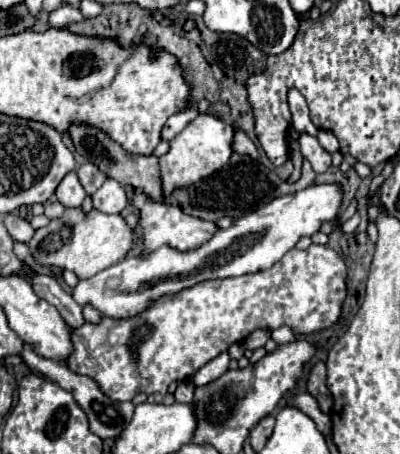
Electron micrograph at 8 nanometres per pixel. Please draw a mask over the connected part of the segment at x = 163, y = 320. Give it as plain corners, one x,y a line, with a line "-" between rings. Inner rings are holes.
312,244
308,250
292,248
282,260
272,268
244,274
228,280
204,280
176,294
152,300
150,306
132,318
110,318
102,316
98,324
84,322
72,328
72,354
66,358
66,366
76,372
96,380
100,390
116,400
132,400
138,392
144,394
166,394
172,382
190,380
204,364
228,350
236,342
244,342
246,336
256,328
276,330
280,326
292,326
294,332
310,334
332,326
340,316
340,306
346,298
346,264
340,254
328,246

